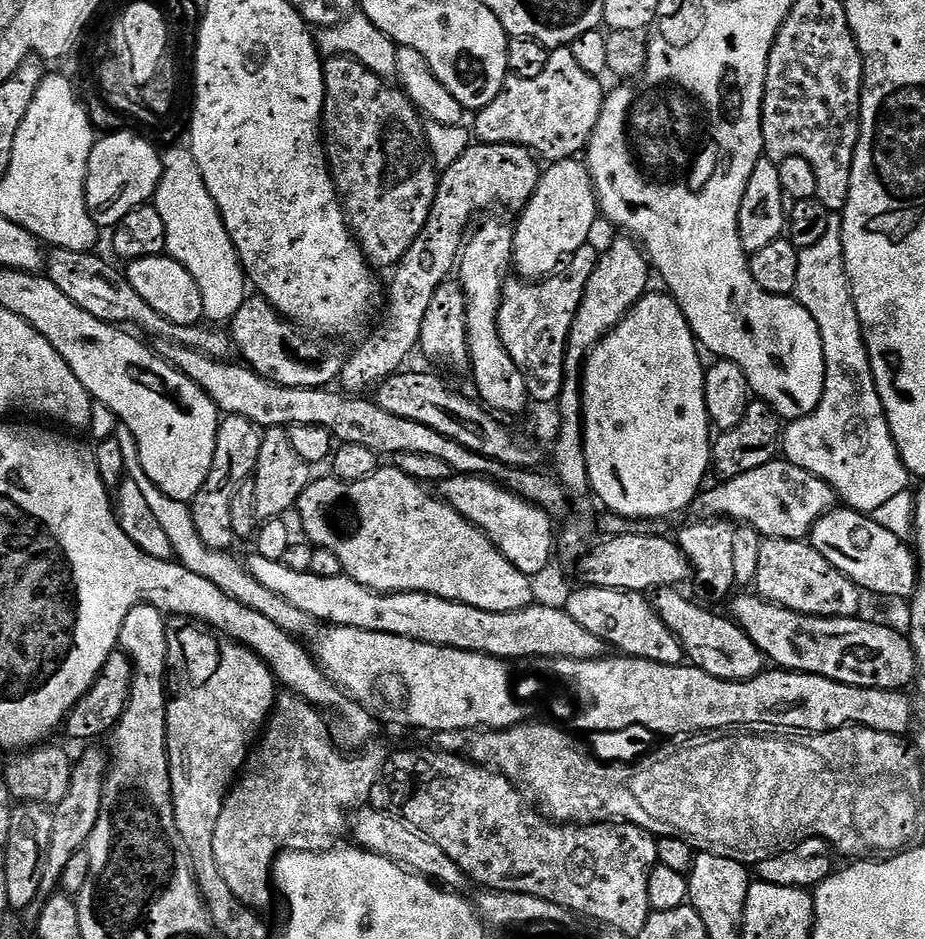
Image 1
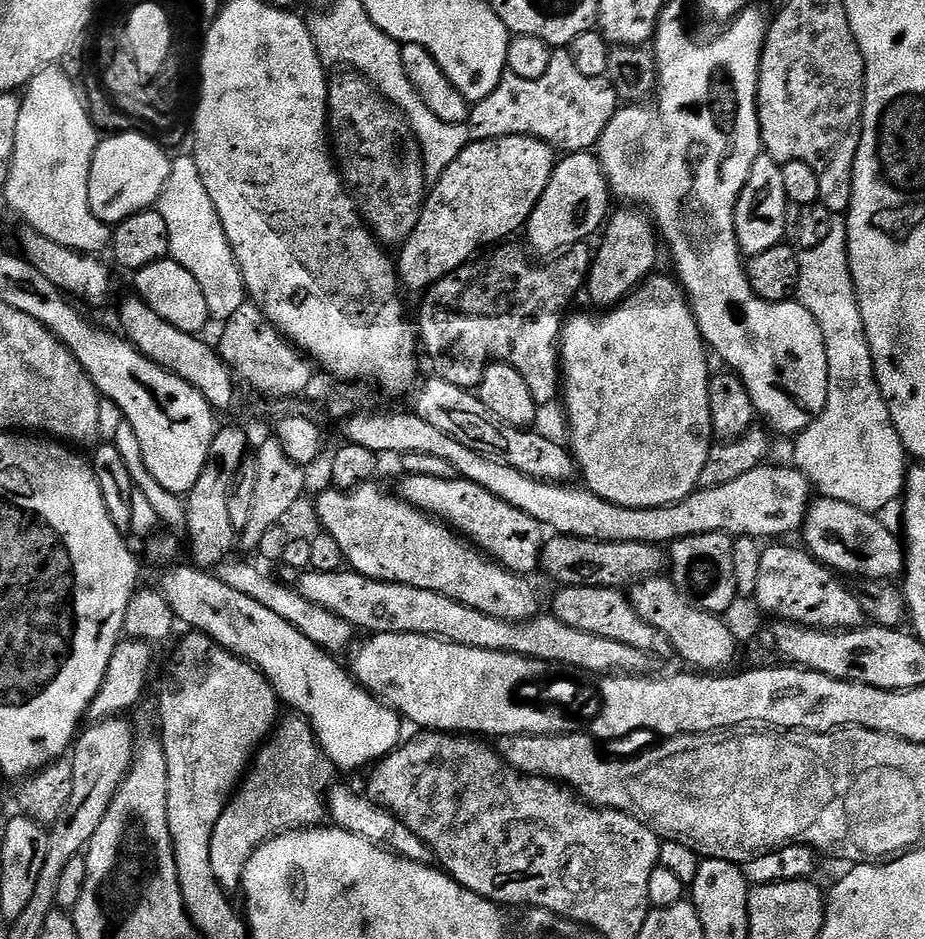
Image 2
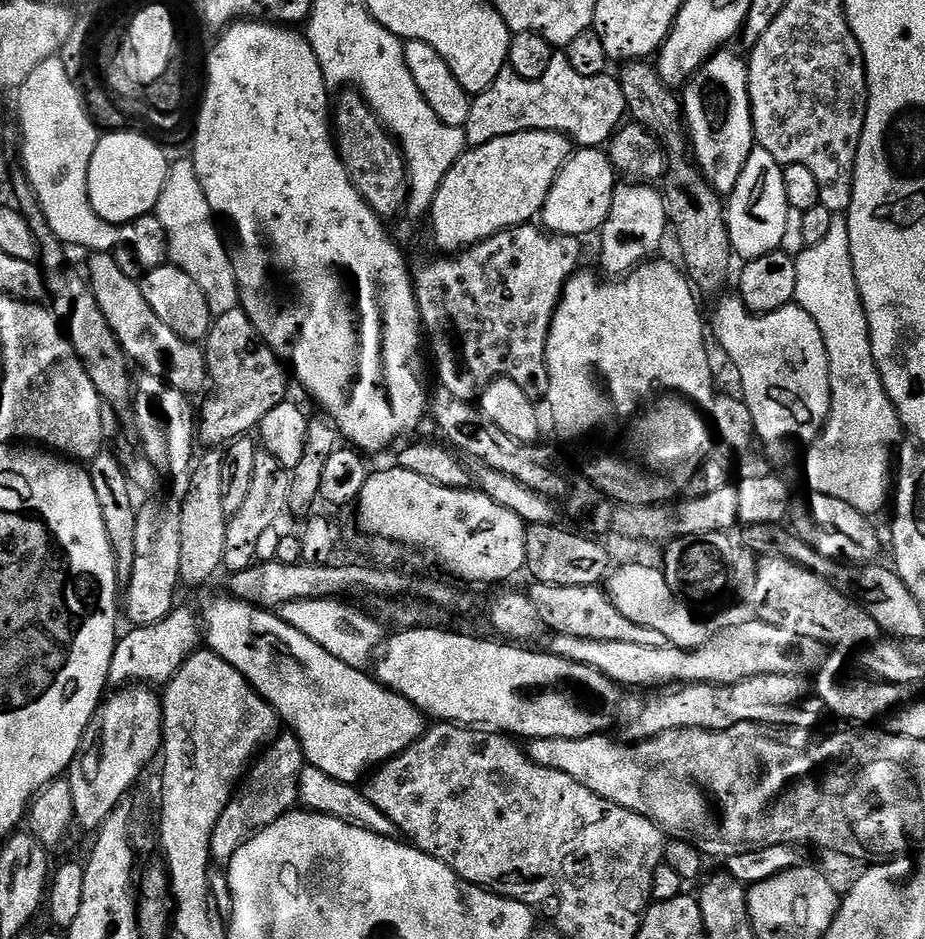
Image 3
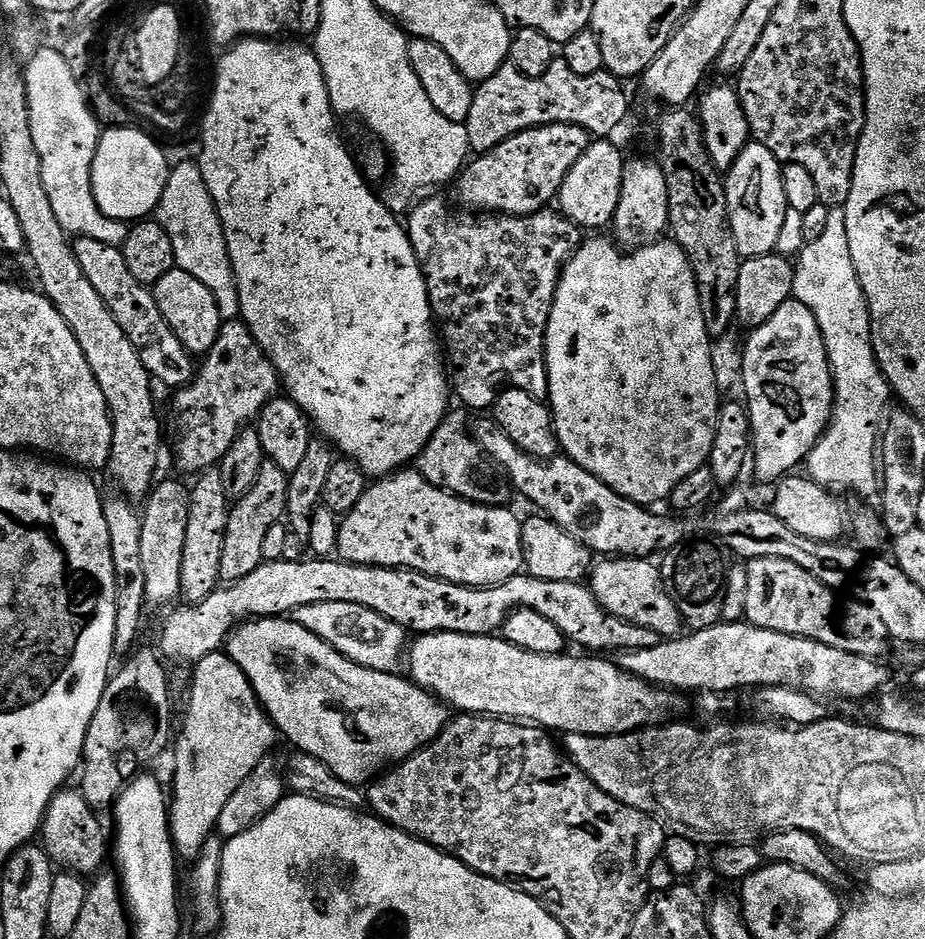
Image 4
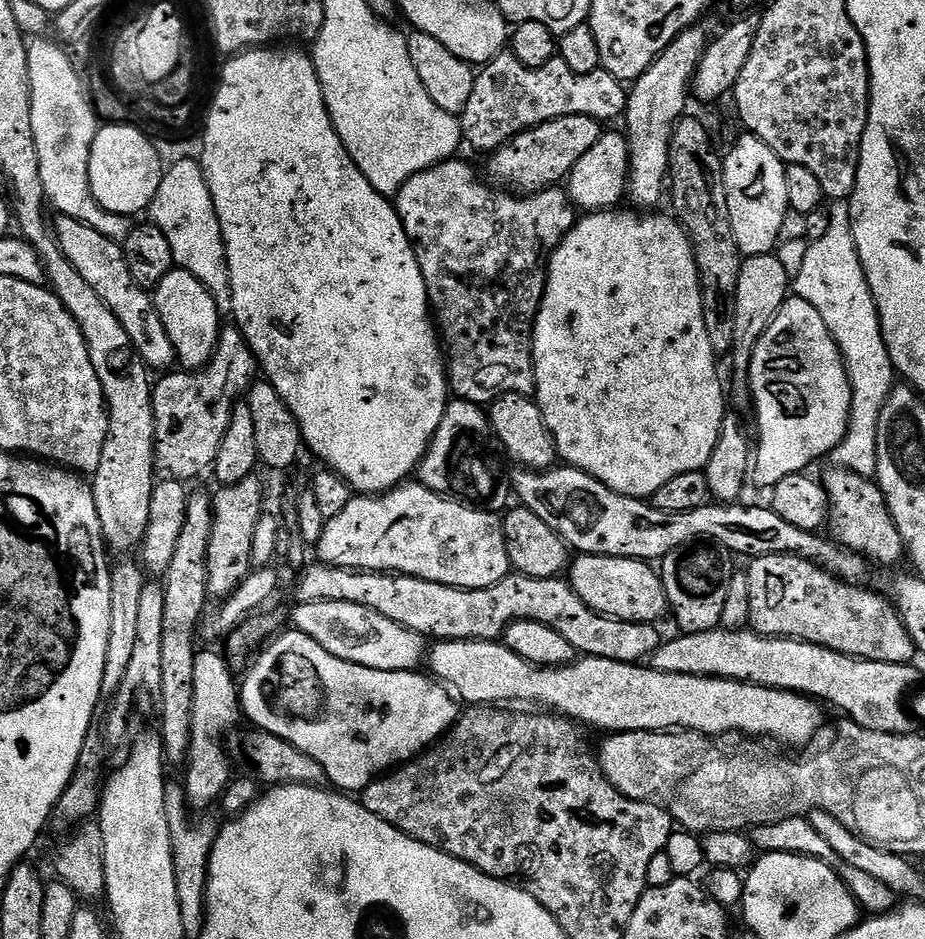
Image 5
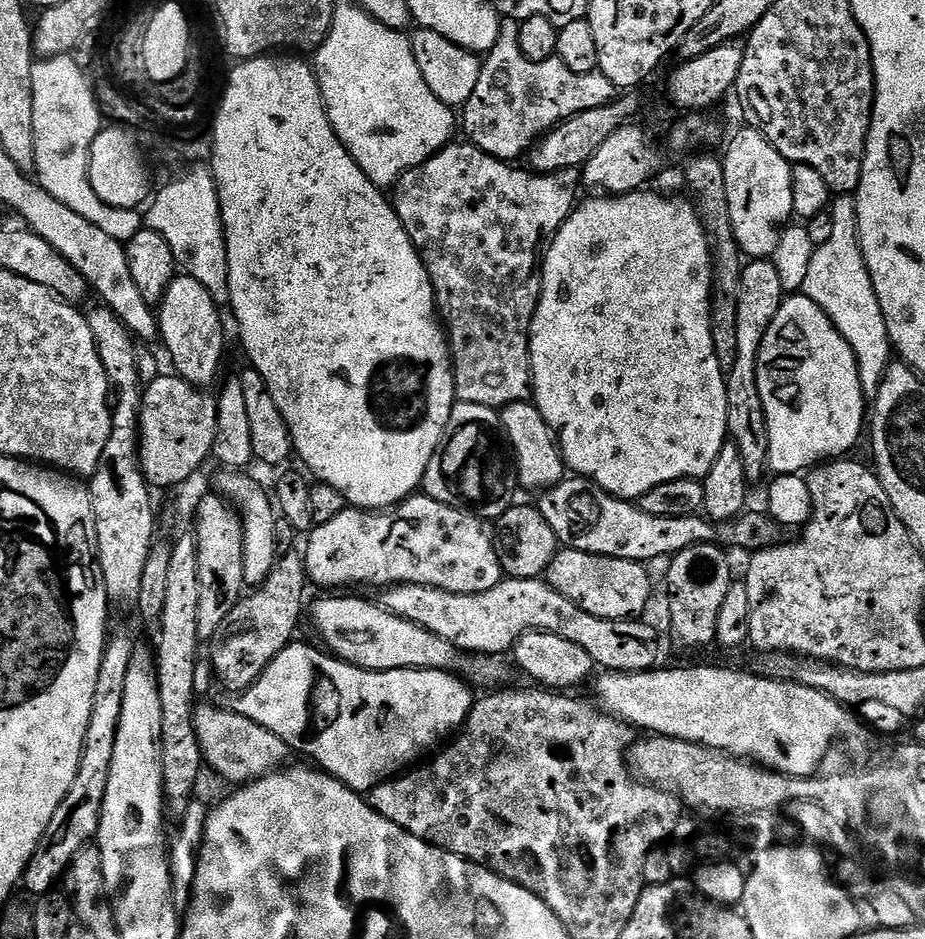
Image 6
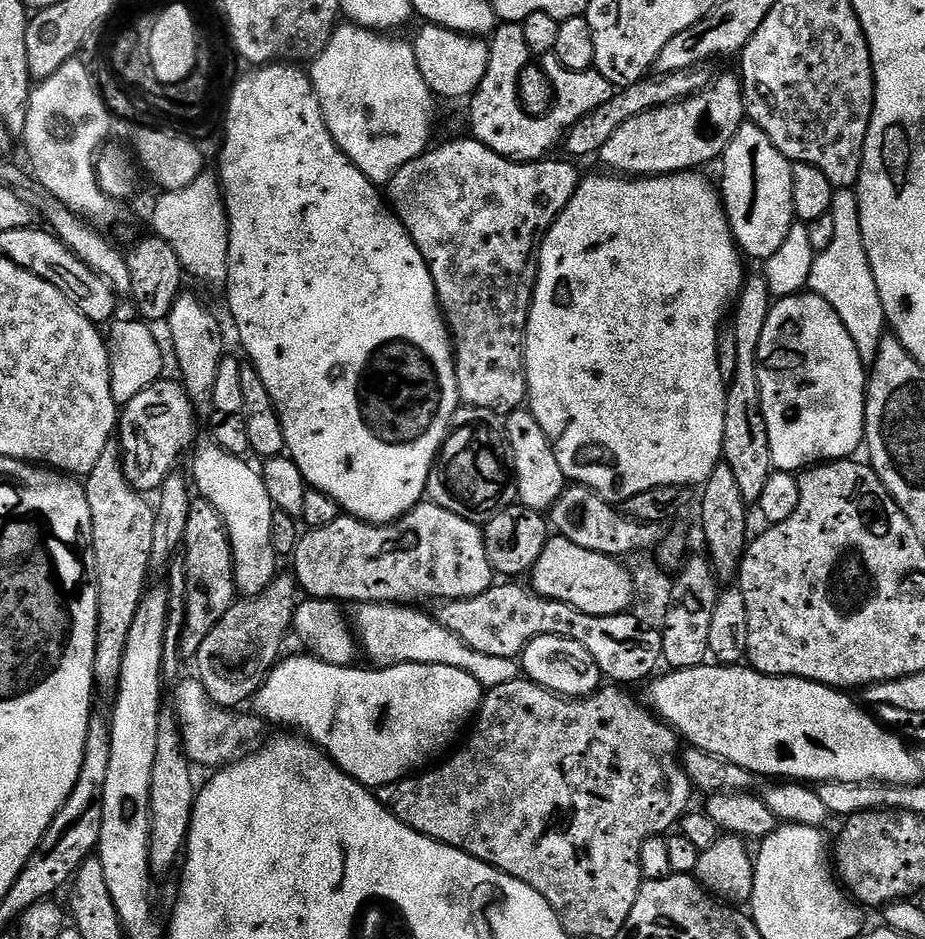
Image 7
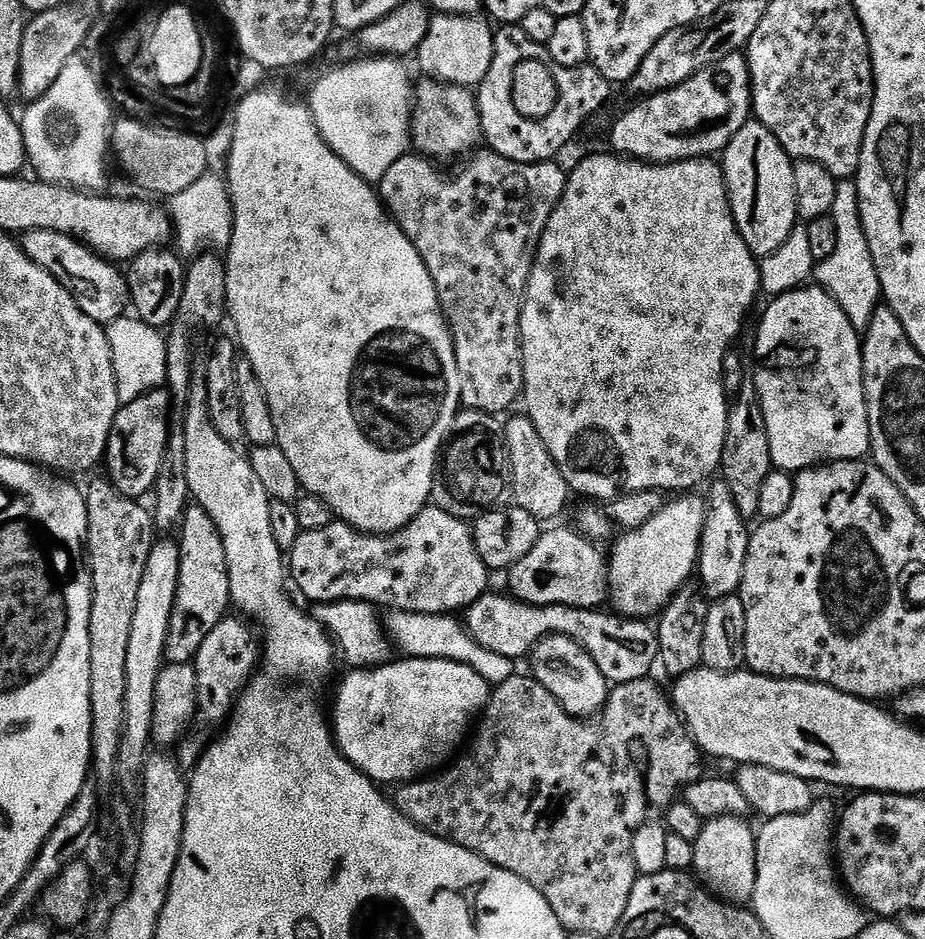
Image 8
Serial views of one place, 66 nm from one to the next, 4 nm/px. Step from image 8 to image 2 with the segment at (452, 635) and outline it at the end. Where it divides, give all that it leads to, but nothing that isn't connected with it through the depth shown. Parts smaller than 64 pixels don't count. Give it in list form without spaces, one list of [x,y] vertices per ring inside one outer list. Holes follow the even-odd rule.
[[[229,559],[219,565],[218,575],[222,582],[226,582],[226,586],[234,586],[234,590],[246,594],[246,598],[254,598],[254,602],[262,602],[262,606],[266,606],[266,610],[274,610],[274,614],[278,614],[278,618],[286,618],[286,622],[290,622],[290,626],[294,626],[302,634],[306,634],[306,638],[310,638],[310,642],[314,642],[325,652],[341,654],[340,652],[346,651],[345,653],[347,653],[353,647],[354,629],[350,622],[338,618],[338,614],[330,614],[330,610],[326,610],[322,606],[314,606],[314,602],[302,598],[295,587],[288,585],[287,588],[286,585],[279,584],[274,577],[267,576],[258,565],[247,564],[244,560],[236,559]]]

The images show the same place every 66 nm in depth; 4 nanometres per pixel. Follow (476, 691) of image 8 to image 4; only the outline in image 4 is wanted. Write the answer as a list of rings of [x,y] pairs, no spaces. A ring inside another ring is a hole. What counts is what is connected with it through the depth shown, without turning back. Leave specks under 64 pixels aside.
[[[252,618],[233,628],[226,640],[226,655],[246,674],[250,686],[255,690],[260,705],[264,707],[264,711],[272,720],[277,733],[283,739],[285,736],[293,744],[291,747],[295,751],[305,752],[314,758],[318,758],[318,762],[326,765],[344,784],[353,786],[367,785],[381,770],[387,769],[389,766],[399,765],[401,760],[408,759],[419,748],[429,744],[444,729],[445,724],[450,719],[449,709],[441,701],[437,700],[431,692],[427,692],[425,688],[419,688],[417,684],[413,684],[411,679],[405,678],[403,675],[400,677],[400,674],[379,672],[378,670],[370,670],[366,666],[358,666],[353,660],[338,654],[338,650],[334,650],[329,644],[322,642],[322,638],[318,638],[318,634],[310,634],[310,630],[306,630],[291,618]]]

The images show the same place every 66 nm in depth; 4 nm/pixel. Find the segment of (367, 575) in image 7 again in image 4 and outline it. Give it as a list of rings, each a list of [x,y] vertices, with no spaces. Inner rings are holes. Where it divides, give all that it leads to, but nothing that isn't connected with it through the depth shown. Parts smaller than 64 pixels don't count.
[[[400,470],[364,489],[358,506],[339,521],[339,559],[375,568],[409,568],[467,588],[494,586],[524,567],[521,521],[508,506],[475,504],[435,488],[419,470]]]

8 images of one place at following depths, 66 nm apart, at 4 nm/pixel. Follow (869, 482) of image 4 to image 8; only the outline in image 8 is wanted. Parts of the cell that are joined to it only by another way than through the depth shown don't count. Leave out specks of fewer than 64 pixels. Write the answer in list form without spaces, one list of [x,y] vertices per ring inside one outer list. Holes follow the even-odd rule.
[[[855,179],[837,183],[834,202],[830,209],[834,226],[838,226],[838,246],[830,258],[819,261],[814,269],[814,280],[825,292],[829,292],[842,306],[846,318],[858,330],[866,330],[882,304],[878,270],[874,270],[874,258],[870,254],[870,242],[866,242],[866,230],[860,217],[860,203]]]

